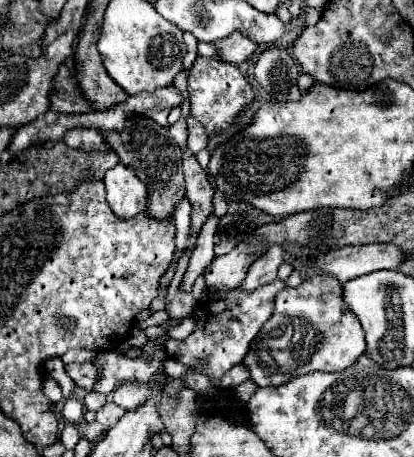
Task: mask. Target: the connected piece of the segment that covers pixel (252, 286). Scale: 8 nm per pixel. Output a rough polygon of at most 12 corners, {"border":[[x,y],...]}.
{"border":[[270,248],[238,288],[254,292],[276,278],[284,248]]}

